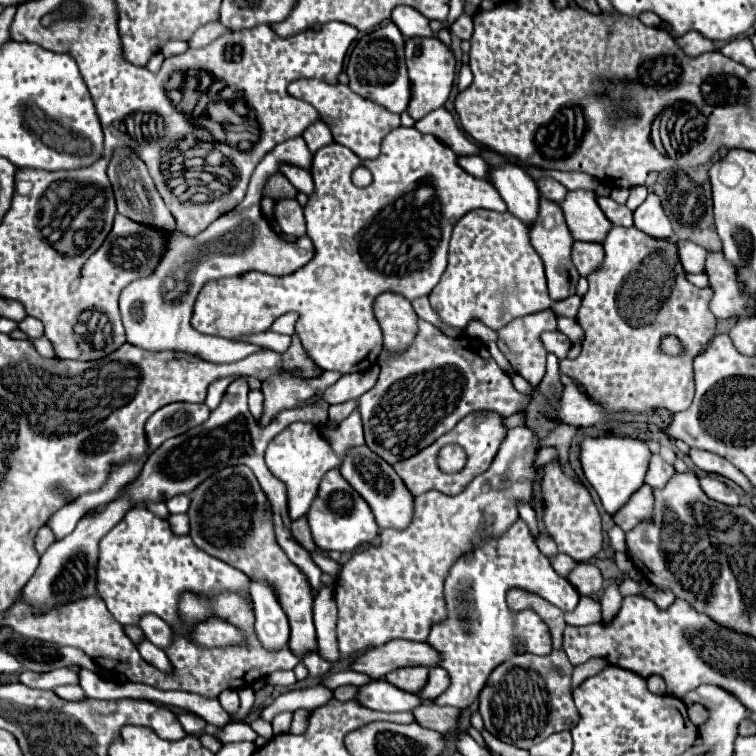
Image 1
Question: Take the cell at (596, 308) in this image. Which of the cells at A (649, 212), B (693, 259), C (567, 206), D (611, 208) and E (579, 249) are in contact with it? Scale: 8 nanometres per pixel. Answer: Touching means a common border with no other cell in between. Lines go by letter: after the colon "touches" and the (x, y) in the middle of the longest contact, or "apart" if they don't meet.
A: touches (649, 237)
B: touches (678, 257)
C: touches (606, 234)
D: touches (622, 226)
E: touches (600, 262)

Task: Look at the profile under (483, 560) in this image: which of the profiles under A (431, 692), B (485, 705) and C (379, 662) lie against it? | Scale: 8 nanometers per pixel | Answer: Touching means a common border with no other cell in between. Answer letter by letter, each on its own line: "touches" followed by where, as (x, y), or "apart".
A: touches (447, 678)
B: touches (548, 631)
C: touches (435, 651)

